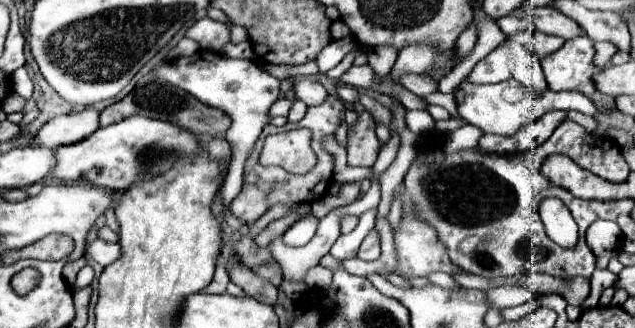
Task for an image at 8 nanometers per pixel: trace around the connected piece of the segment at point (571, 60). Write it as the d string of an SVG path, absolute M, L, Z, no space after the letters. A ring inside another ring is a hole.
M575 37L573 41L565 41L565 45L561 49L557 49L557 53L551 53L549 57L541 59L543 75L545 75L547 87L551 91L565 91L565 89L583 91L587 97L593 97L593 101L597 101L599 107L603 107L607 113L611 113L615 109L615 99L601 95L591 81L591 77L595 73L599 73L599 69L593 67L593 53L595 53L595 49L593 49L593 41L589 37Z

